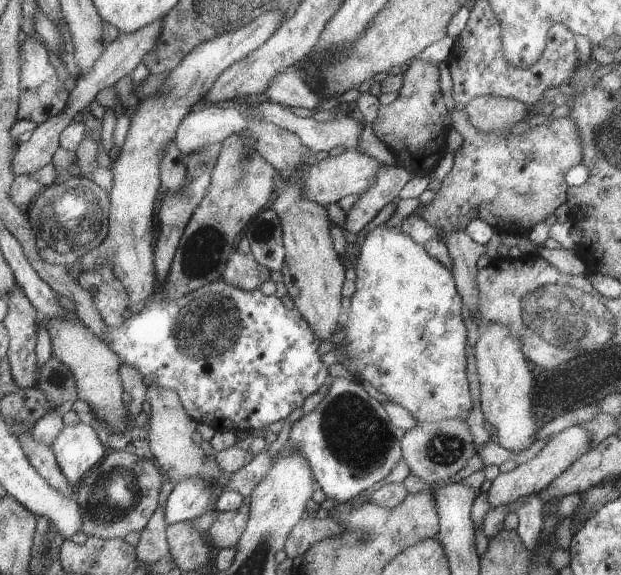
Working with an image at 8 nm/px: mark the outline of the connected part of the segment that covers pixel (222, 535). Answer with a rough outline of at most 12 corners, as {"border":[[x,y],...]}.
{"border":[[250,507],[217,512],[207,530],[213,545],[232,548],[242,536]]}

